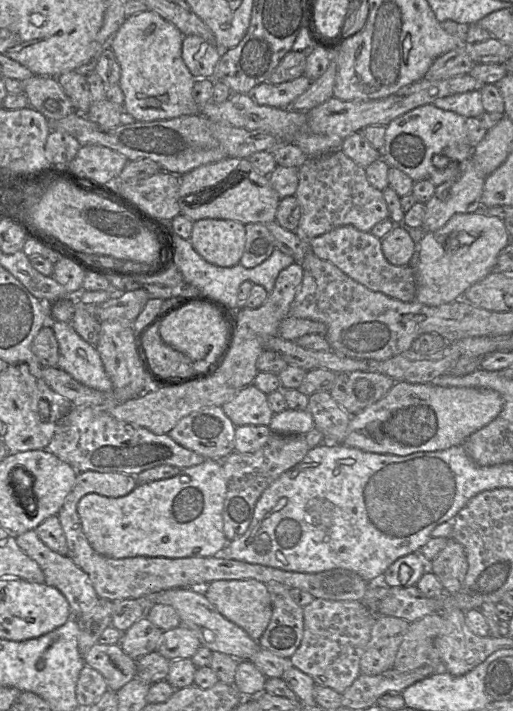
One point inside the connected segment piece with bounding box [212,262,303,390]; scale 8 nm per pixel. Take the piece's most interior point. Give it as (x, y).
(237, 369)

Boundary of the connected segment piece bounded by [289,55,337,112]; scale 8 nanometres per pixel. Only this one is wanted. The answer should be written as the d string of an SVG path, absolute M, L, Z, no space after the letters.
M331 55L331 61L327 70L316 80L311 81L305 92L298 96L289 109L300 112L307 112L334 97L333 90L337 74L337 63Z

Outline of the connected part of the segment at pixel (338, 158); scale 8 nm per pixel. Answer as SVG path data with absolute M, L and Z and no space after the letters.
M339 148L328 154L309 158L298 168L299 183L295 192L301 206L301 219L295 233L305 244L337 227L351 225L356 229L369 232L379 222L390 217L383 191L372 186L366 177L365 168L350 159Z

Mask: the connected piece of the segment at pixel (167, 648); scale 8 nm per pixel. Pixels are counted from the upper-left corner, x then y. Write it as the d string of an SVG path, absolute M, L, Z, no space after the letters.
M185 626L163 632L157 650L169 661L191 659L201 647L197 635Z

